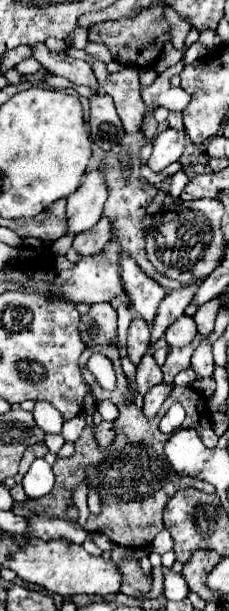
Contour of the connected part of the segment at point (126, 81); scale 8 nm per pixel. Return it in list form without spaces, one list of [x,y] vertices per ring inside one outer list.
[[[67,48],[65,54],[73,56],[73,58],[81,58],[85,60],[89,66],[93,66],[93,72],[99,80],[99,86],[105,94],[109,94],[115,100],[115,108],[117,114],[123,122],[123,128],[127,134],[137,134],[141,130],[141,122],[145,118],[145,102],[141,98],[141,90],[139,90],[139,78],[137,72],[133,68],[125,68],[117,74],[111,74],[107,70],[107,64],[101,60],[93,60],[91,54],[87,54],[85,50],[77,50],[77,48]]]

